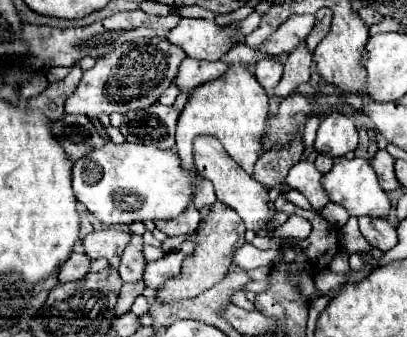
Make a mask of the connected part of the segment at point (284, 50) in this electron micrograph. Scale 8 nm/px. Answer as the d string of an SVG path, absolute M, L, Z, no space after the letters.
M292 16L276 32L268 36L268 40L260 46L260 52L270 56L280 56L292 52L300 42L306 40L314 24L314 16Z

